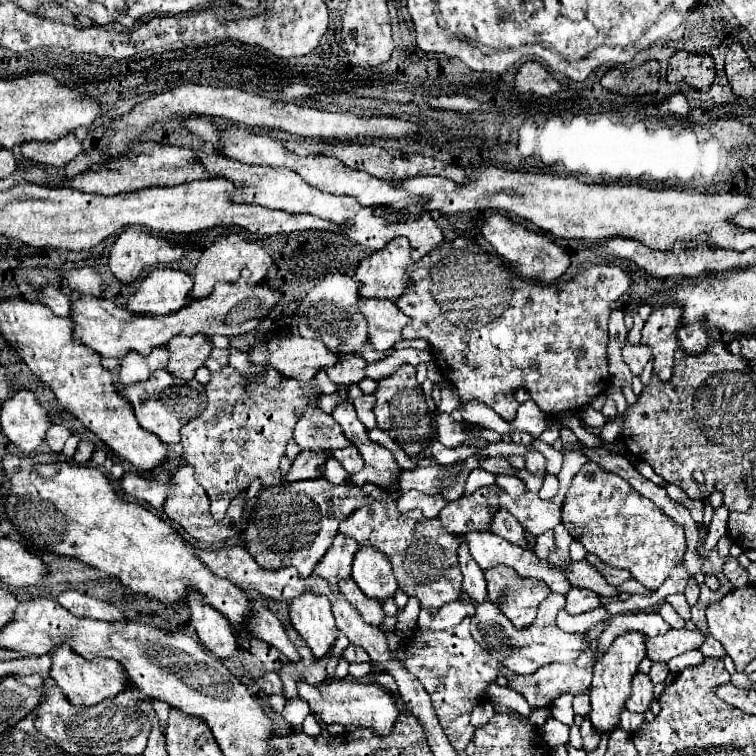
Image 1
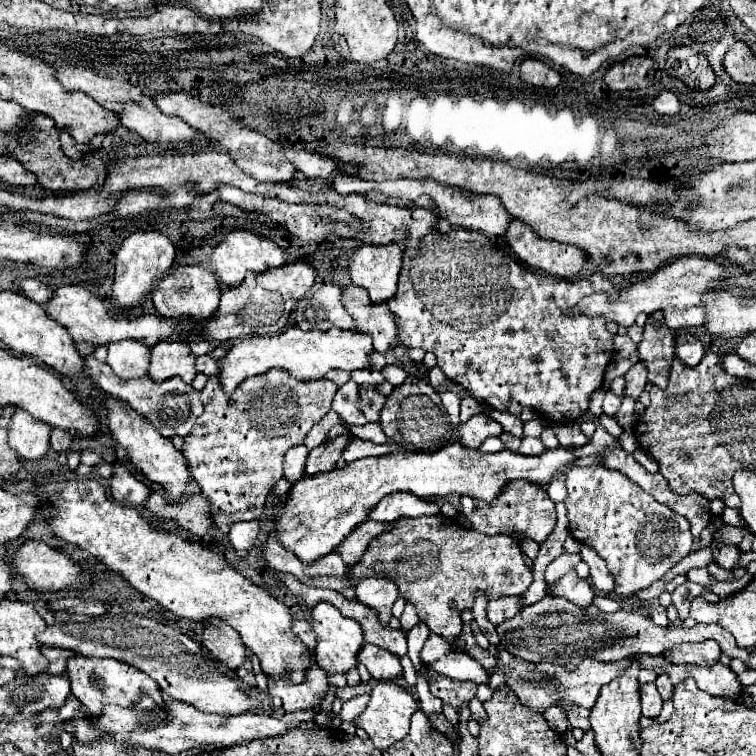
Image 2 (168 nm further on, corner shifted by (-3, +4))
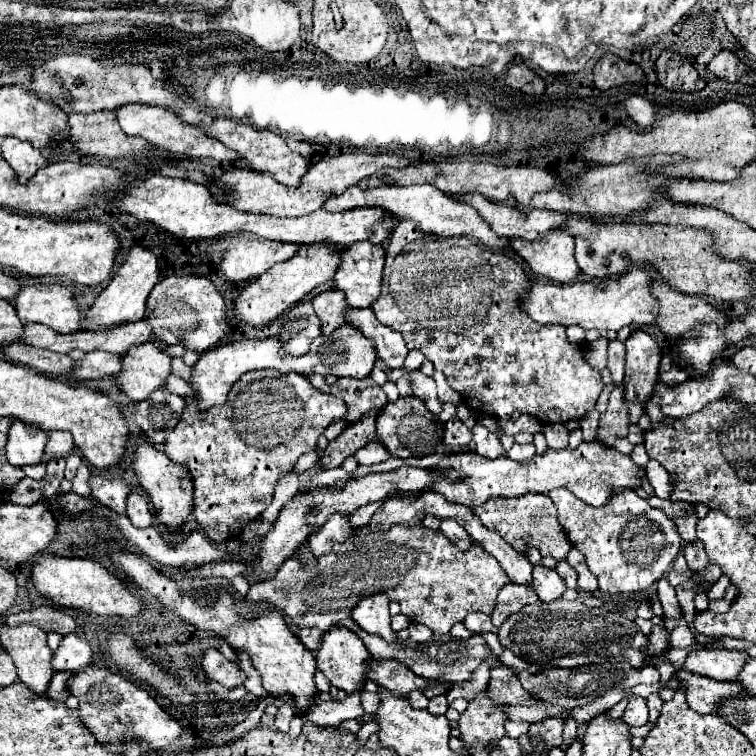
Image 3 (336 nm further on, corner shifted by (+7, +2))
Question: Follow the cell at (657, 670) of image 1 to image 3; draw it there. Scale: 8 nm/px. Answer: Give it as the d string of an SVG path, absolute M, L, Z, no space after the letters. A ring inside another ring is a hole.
M650 694L648 696L648 708L650 708L650 722L654 724L660 716L660 708L662 708L662 698L658 694Z

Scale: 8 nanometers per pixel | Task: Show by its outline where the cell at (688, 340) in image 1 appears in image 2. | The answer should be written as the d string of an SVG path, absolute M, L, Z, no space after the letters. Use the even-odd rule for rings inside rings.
M682 332L676 338L676 356L686 364L686 366L696 366L702 356L704 356L704 344L700 338L696 338L690 332Z

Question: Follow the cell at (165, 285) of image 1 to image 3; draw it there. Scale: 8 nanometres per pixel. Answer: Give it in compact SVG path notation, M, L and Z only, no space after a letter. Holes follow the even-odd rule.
M168 276L152 288L148 296L148 320L154 334L164 344L186 344L198 354L214 348L230 332L230 320L224 298L208 278L200 276Z

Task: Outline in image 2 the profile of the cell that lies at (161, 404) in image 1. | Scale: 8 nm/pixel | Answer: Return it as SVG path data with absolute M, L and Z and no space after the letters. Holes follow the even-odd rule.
M94 354L86 356L86 374L94 378L94 382L108 394L112 394L114 398L126 400L138 414L142 414L144 418L148 418L150 422L156 422L160 426L160 434L166 438L172 436L186 436L196 418L204 412L204 406L200 402L200 392L194 390L190 384L182 382L180 378L168 378L166 382L154 382L148 376L136 378L136 380L122 380L118 378L108 364L98 362L96 358L92 358Z

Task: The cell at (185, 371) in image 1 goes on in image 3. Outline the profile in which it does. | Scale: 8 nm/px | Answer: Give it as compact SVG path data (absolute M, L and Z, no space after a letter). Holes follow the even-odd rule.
M156 344L132 346L124 356L124 368L116 376L116 386L132 402L146 400L170 376L170 356Z

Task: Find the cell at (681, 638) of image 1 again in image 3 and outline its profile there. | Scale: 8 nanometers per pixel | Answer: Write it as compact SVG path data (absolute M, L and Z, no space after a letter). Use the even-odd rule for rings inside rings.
M704 648L692 652L686 662L684 670L712 678L712 680L738 680L740 668L746 664L748 654L744 650L728 650L728 648Z

